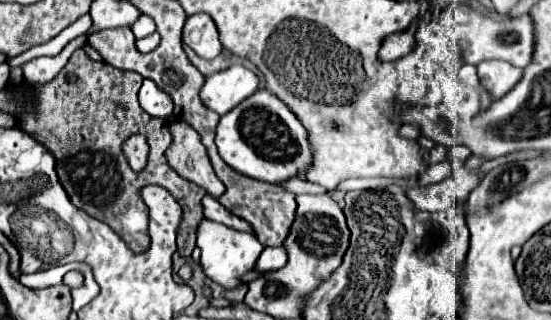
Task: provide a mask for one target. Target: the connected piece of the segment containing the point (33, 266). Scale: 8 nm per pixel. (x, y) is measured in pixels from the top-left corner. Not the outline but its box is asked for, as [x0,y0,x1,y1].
[20,248,50,272]

